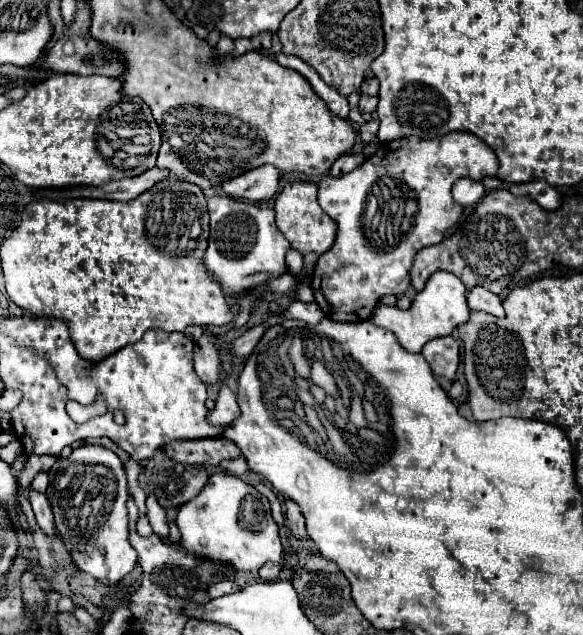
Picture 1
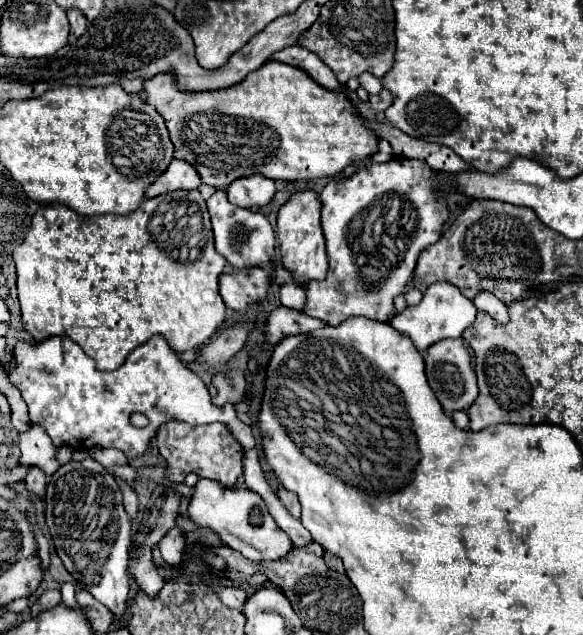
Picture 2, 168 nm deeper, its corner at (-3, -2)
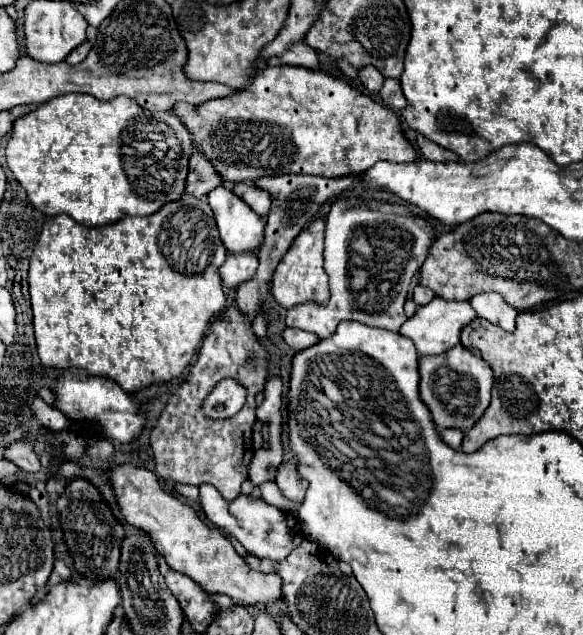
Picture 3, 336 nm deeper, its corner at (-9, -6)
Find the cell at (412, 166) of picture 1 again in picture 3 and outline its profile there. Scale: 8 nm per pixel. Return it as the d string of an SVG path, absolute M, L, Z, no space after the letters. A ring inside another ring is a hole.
M372 201L368 207L362 203L346 211L340 211L338 205L332 205L326 217L326 251L324 251L324 269L330 279L330 299L324 307L316 303L292 307L286 313L286 325L316 333L320 339L334 335L340 321L358 321L370 327L398 331L402 323L408 319L404 313L404 301L408 295L410 281L414 273L422 267L432 243L434 243L432 227L426 223L426 219L408 213L404 205Z

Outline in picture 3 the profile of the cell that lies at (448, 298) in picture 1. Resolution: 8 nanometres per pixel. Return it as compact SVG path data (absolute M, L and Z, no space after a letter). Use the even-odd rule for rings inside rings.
M434 297L428 305L424 307L418 307L416 315L410 317L400 333L408 339L414 341L416 349L420 355L440 355L440 353L446 353L450 347L458 345L460 341L460 331L466 323L474 321L476 319L476 311L470 307L468 301L446 301L442 297Z

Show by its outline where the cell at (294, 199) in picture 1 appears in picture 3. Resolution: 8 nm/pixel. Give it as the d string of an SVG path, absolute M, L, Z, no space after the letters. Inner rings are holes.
M316 219L308 229L304 229L288 249L288 253L282 257L278 269L274 271L270 293L274 295L276 303L284 309L290 309L294 305L302 305L308 301L314 301L318 305L328 301L330 289L328 289L328 275L324 271L324 221Z

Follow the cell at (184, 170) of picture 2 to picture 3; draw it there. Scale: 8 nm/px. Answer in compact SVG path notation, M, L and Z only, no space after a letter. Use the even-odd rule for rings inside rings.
M194 151L192 159L190 159L186 193L204 197L208 191L216 189L220 183L222 183L222 177L218 175L218 171L214 171L214 165L206 157L202 157L200 151Z

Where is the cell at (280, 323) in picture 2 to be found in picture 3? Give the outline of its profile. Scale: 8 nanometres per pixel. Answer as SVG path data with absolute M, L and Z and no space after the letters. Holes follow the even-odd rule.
M290 327L284 329L282 337L284 337L284 341L286 341L294 351L304 351L306 347L316 345L316 343L320 341L314 333L306 333L306 331L302 331L302 329L290 329Z

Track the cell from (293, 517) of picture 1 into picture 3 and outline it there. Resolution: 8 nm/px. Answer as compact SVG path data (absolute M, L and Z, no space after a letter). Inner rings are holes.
M290 457L288 461L284 461L278 467L278 477L276 477L276 485L280 487L282 495L292 499L292 501L302 501L308 489L308 483L298 475L296 471L298 461L294 457Z

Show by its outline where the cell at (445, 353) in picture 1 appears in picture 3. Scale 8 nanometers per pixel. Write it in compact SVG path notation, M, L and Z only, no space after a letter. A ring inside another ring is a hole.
M456 345L442 355L420 357L418 371L420 371L418 383L420 399L428 407L432 421L438 427L468 431L470 427L474 427L474 423L482 417L482 413L490 405L490 389L494 383L494 373L480 355L474 355L462 345Z

